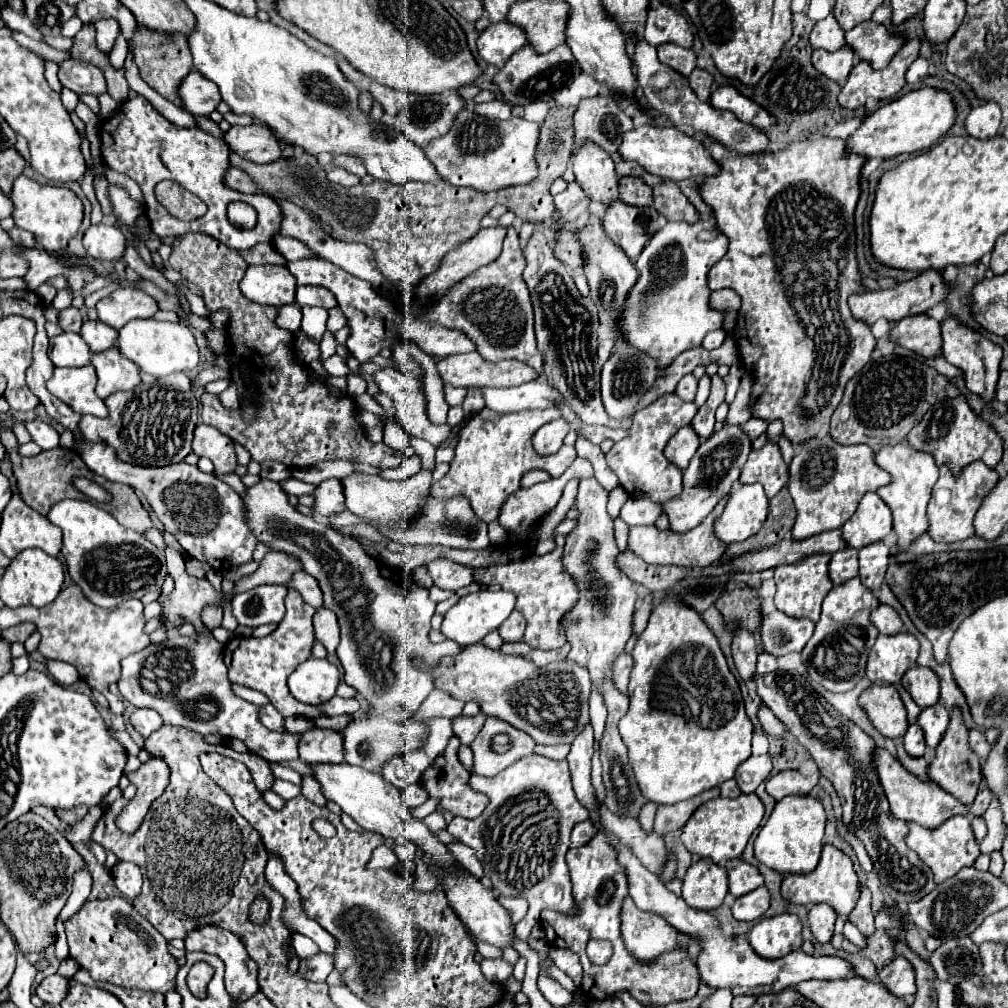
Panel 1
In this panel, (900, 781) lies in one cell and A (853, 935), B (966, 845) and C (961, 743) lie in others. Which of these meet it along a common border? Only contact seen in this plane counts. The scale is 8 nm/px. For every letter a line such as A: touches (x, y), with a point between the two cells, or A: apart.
A: apart
B: touches (939, 824)
C: touches (950, 793)

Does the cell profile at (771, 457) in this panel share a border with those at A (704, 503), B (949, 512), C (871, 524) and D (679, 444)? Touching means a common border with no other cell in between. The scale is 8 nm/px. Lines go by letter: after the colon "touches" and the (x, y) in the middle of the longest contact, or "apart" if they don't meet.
A: touches (743, 465)
B: apart
C: apart
D: apart

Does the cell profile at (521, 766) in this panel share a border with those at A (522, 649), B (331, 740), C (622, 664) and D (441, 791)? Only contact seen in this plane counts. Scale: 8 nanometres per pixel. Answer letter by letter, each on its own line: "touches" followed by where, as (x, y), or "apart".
A: apart
B: apart
C: apart
D: touches (477, 791)

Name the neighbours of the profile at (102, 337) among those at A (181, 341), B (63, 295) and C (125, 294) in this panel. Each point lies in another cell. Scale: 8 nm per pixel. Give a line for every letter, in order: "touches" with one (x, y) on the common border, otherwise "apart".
A: touches (117, 338)
B: apart
C: touches (108, 325)

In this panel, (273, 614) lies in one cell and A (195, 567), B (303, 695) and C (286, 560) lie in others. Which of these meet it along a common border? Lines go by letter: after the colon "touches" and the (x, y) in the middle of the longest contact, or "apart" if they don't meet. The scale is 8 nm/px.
A: apart
B: apart
C: touches (257, 586)

